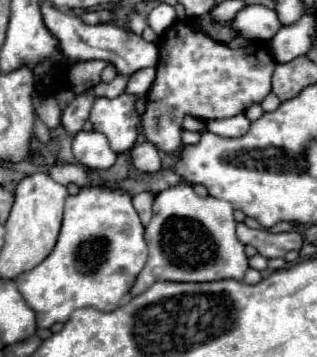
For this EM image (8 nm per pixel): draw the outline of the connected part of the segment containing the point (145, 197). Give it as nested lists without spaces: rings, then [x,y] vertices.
[[[139,192],[133,196],[133,206],[141,216],[143,226],[147,226],[147,222],[151,220],[151,206],[153,206],[153,192]]]

